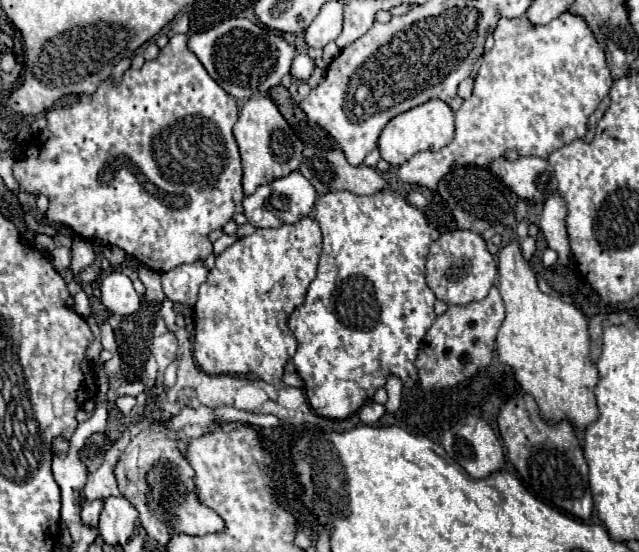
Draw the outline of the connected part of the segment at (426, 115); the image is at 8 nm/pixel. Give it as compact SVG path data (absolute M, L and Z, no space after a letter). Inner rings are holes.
M428 100L426 104L420 104L392 118L380 134L378 148L386 162L390 162L392 166L400 166L418 152L444 148L446 144L452 142L452 138L454 138L454 112L442 100Z

